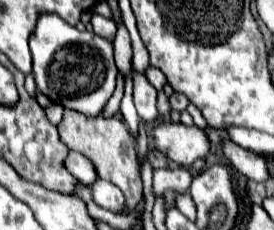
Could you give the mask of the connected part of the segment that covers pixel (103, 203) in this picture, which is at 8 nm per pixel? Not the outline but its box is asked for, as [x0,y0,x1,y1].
[90,179,124,213]

